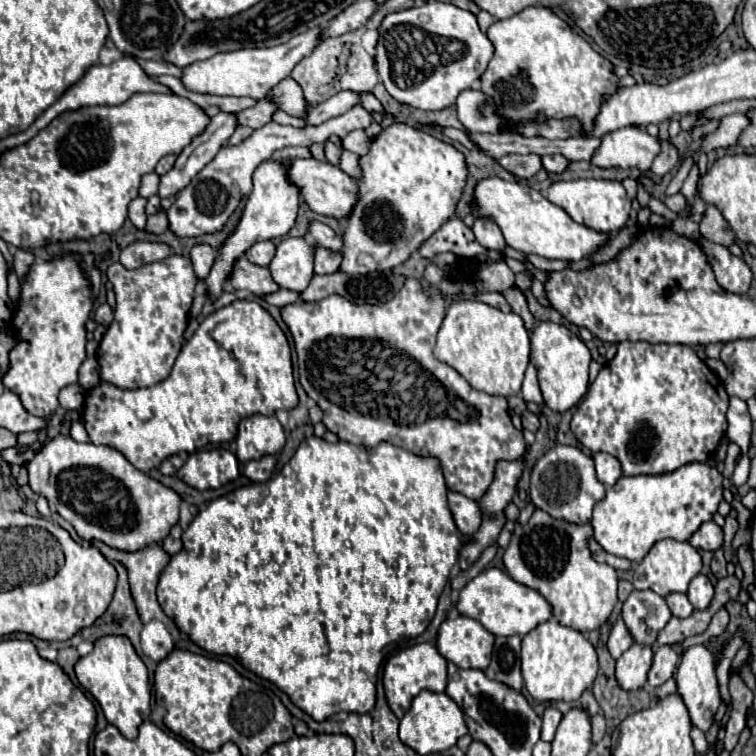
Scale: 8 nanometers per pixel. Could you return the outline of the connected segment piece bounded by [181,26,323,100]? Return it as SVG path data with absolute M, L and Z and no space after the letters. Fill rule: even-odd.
M317 26L303 34L297 34L295 38L291 38L291 42L273 48L243 48L231 54L215 54L215 58L195 62L195 66L187 66L183 70L181 82L191 92L217 96L251 96L255 100L261 100L273 86L277 86L283 78L287 78L303 58L307 58L319 46L321 34L323 28Z

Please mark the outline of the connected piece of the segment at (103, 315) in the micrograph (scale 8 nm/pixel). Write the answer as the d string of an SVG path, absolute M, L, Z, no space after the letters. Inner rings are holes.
M101 304L95 314L93 314L93 320L101 326L109 326L111 324L111 318L113 318L113 310L109 308L109 304Z

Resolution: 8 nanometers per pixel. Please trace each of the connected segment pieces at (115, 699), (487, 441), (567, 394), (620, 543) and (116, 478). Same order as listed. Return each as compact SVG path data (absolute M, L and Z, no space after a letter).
M101 636L93 642L93 652L79 658L75 664L75 676L79 684L93 694L99 702L105 718L113 724L125 738L133 740L141 722L149 718L151 702L151 684L149 672L143 660L137 656L129 638L123 636Z
M407 278L403 288L385 304L353 304L347 298L343 298L339 294L333 294L333 296L323 298L321 302L303 302L303 300L299 300L295 304L287 304L287 306L281 308L281 316L283 316L287 328L289 328L291 336L293 336L293 342L295 342L297 364L299 364L299 382L301 382L303 390L307 392L307 396L313 398L317 402L317 406L323 410L323 424L325 424L325 428L329 432L337 434L337 438L343 440L343 442L361 444L361 446L367 446L367 448L375 448L383 440L383 442L401 446L401 448L409 450L409 452L413 452L417 456L433 456L441 464L441 470L443 470L443 476L445 476L445 484L447 484L449 490L461 492L461 494L465 494L471 500L479 500L485 494L487 486L491 484L497 460L521 458L525 448L527 448L527 444L523 440L523 434L511 424L511 416L507 412L507 398L491 396L491 394L473 390L469 386L469 382L457 370L453 370L451 366L439 362L433 356L435 336L437 336L437 330L439 330L439 326L443 322L445 308L447 308L447 302L443 300L443 292L435 284L427 284L425 280L417 280L417 278Z
M539 322L531 336L531 360L537 366L537 378L543 402L553 412L567 412L569 408L579 404L589 386L591 352L577 334L567 330L563 324Z
M687 464L671 474L659 476L621 476L615 486L607 488L605 500L597 502L593 508L593 538L601 544L601 548L609 554L627 558L629 562L641 562L645 554L657 540L673 538L673 540L689 540L691 534L717 512L719 502L723 500L723 476L717 468L709 464Z
M59 434L43 444L25 466L31 490L45 496L83 540L101 540L111 548L135 552L151 542L161 542L179 520L179 494L137 470L111 446L79 444L71 436Z

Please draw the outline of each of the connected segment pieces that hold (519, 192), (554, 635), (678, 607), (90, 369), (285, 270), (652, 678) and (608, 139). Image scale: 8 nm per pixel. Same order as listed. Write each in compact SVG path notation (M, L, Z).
M487 176L475 184L471 212L481 218L491 218L501 228L507 246L523 254L537 254L551 260L577 262L581 258L589 258L609 240L607 234L599 234L583 224L577 224L563 208L543 198L529 184L503 180L499 176Z
M547 620L523 636L521 672L531 698L539 702L573 702L579 700L597 676L597 652L581 632L561 626L555 620Z
M673 592L673 594L667 594L665 600L667 600L667 606L669 606L671 614L677 616L677 618L687 618L693 612L693 606L691 606L691 602L685 594Z
M91 356L91 358L87 358L83 364L81 364L81 368L79 368L79 386L83 388L83 390L91 390L91 386L95 386L95 382L101 382L101 378L99 378L99 364L97 364L97 360Z
M287 238L277 246L277 252L269 264L271 278L279 288L303 292L313 278L313 250L305 238Z
M659 646L653 654L653 664L649 670L649 686L661 686L675 674L675 666L679 664L679 654L673 646Z
M627 128L627 130L615 130L611 134L605 134L601 138L601 146L593 152L591 156L591 164L599 166L599 168L639 168L639 170L649 170L653 164L653 158L659 154L661 146L659 140L649 136L647 132L643 132L641 128Z

